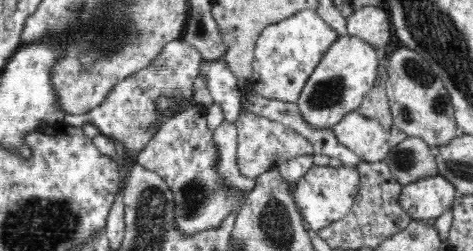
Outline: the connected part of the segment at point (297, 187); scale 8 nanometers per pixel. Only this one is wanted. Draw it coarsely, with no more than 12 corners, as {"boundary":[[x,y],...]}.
{"boundary":[[315,164],[290,185],[316,233],[346,217],[360,175]]}

